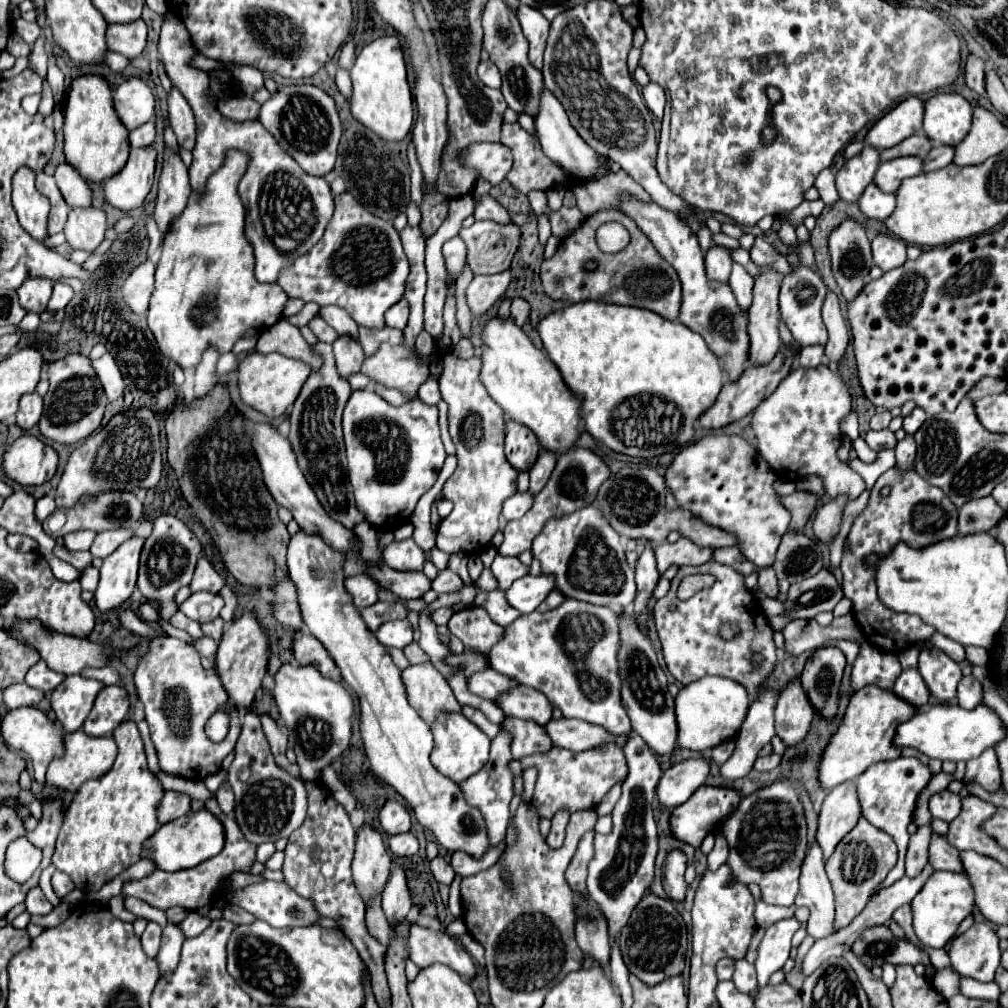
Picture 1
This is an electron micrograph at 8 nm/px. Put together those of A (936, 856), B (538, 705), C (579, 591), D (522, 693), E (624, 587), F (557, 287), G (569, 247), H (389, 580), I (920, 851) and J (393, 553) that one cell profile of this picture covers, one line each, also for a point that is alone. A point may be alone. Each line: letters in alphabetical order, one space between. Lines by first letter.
A
B D
C E
F G
H
I
J

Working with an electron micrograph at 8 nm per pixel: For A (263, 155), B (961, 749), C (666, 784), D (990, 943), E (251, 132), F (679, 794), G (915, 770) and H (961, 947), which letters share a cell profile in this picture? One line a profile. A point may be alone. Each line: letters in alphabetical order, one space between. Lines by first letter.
A E
B
C F
D H
G

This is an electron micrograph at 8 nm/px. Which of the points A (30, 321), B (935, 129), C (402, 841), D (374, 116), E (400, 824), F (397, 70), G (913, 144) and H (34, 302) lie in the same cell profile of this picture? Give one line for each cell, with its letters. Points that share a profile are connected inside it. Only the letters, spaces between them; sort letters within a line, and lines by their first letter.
A
B
C
D F
E
G
H

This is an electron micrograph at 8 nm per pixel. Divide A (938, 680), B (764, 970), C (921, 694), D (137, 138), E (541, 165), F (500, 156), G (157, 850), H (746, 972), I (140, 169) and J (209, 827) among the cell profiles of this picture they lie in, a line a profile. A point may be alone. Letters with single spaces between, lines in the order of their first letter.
A
B
C
D
E
F
G J
H
I

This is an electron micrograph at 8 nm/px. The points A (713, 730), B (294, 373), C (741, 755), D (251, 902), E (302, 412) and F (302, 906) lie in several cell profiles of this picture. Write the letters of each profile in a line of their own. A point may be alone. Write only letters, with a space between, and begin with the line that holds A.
A
B
C
D F
E

